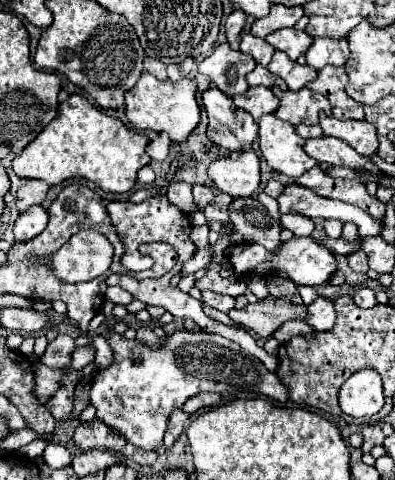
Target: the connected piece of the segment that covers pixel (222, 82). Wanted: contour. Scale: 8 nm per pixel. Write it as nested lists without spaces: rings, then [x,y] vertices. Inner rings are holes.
[[[228,42],[214,48],[214,52],[204,58],[198,66],[198,72],[210,76],[210,80],[220,88],[226,96],[244,94],[248,90],[246,74],[252,72],[256,62],[252,56],[244,52],[236,52],[228,46]]]

